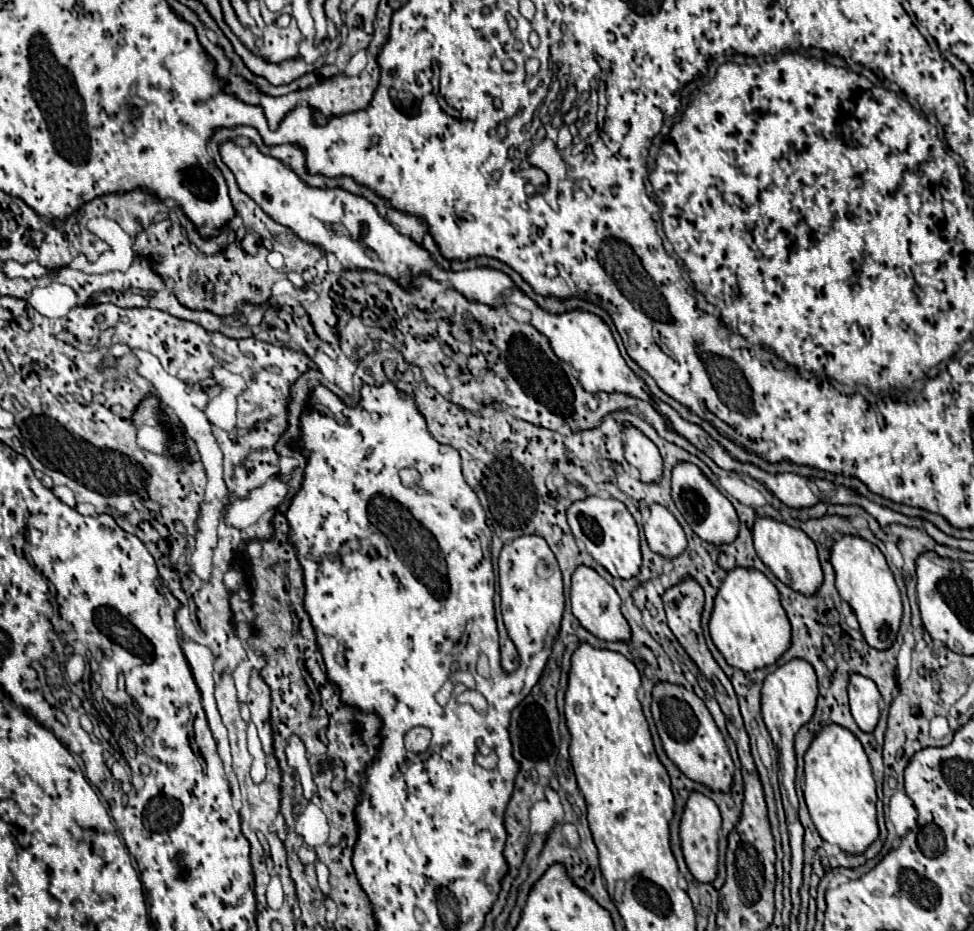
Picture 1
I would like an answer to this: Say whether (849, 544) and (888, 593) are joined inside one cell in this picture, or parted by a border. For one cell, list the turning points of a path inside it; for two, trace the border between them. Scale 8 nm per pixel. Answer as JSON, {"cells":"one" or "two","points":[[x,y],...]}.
{"cells":"one","points":[[865,567]]}

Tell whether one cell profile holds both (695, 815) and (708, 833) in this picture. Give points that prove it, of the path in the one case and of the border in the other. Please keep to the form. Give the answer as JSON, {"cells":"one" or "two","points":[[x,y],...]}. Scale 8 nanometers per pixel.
{"cells":"one","points":[[698,825]]}

